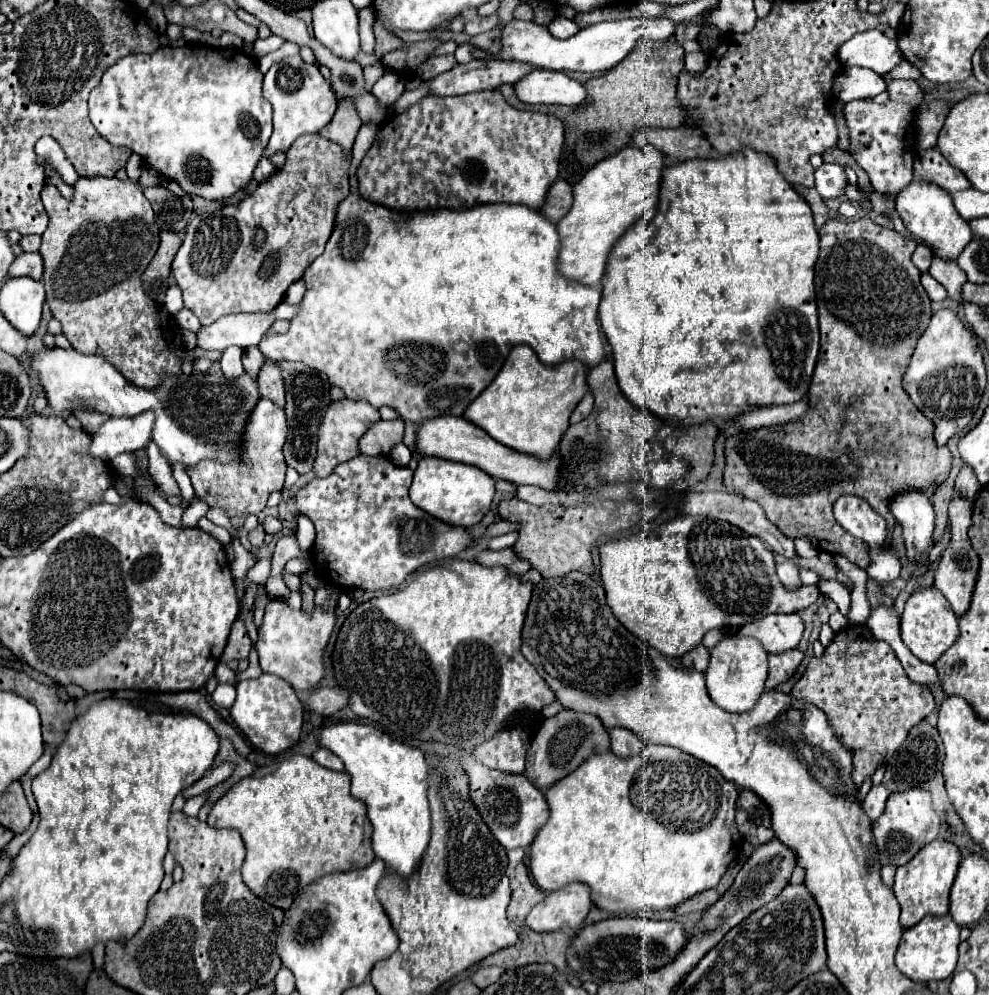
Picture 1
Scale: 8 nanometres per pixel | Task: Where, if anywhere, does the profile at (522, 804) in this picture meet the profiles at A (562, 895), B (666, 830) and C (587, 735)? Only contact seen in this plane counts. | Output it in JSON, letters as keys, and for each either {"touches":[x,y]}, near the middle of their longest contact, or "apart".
{"A":"apart","B":{"touches":[544,822]},"C":{"touches":[532,783]}}

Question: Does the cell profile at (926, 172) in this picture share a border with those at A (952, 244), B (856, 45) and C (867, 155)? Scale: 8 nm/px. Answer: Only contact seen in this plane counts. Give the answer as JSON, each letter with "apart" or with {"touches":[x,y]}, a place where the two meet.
{"A":{"touches":[933,183]},"B":"apart","C":{"touches":[913,165]}}

